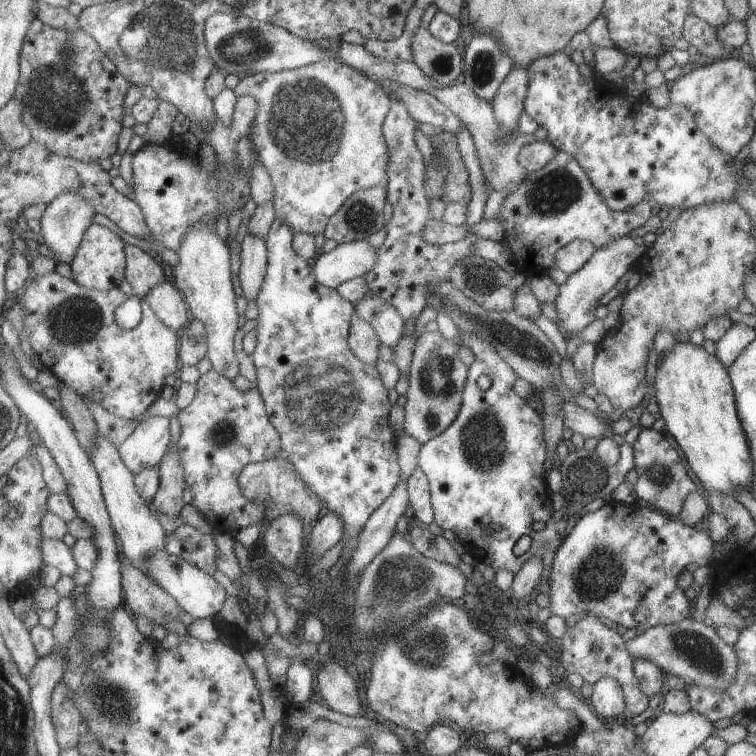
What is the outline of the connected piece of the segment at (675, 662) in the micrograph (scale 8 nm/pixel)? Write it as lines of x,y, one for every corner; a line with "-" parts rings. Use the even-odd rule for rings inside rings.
690,616
676,622
654,626
630,640
625,640
627,652
635,658
643,658
655,662
663,674
673,674
683,678
685,683
701,688
725,690
735,680
737,658
734,647
725,644
716,629
702,622
695,622

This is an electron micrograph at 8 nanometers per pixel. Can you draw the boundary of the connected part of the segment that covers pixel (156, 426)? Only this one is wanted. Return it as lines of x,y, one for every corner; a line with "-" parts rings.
155,416
145,419
131,436
118,445
125,464
135,474
141,474
145,468
157,468
171,445
171,420
167,417

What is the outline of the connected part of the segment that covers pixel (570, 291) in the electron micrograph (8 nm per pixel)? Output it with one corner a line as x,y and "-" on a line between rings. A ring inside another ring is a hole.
629,235
615,238
607,246
594,250
591,258
577,272
567,275
565,281
557,286
557,296
551,304
552,319
557,330
575,336
595,320
595,310
601,305
603,294
609,292
621,276
626,276
629,266
643,254
644,249
643,246
638,247

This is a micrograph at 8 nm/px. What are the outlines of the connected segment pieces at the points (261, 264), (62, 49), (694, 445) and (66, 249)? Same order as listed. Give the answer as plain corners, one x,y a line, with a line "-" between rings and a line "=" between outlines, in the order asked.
246,235
242,242
241,268
237,275
244,298
257,301
268,273
268,242
=
37,18
27,33
20,67
21,78
15,97
21,99
26,106
23,118
31,128
35,141
59,156
73,157
87,164
116,154
119,150
119,136
123,132
123,104
131,82
119,72
115,61
103,52
94,36
81,28
75,32
53,28
=
675,341
666,358
657,361
653,388
665,430
677,442
691,472
704,486
703,490
707,493
719,492
719,494
731,495
735,492
735,488
751,490
751,476
753,476
751,454
737,416
734,392
726,367
715,356
708,354
703,347
689,341
=
61,192
53,202
48,204
47,210
41,220
41,235
43,241
53,250
60,262
71,263
78,248
81,247
83,236
93,224
96,210
87,198
79,192

